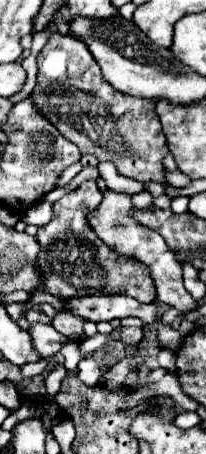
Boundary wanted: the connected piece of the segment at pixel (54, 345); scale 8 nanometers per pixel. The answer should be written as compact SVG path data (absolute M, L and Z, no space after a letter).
M30 322L28 334L32 336L32 346L40 354L40 358L50 358L60 350L60 344L66 340L80 340L80 338L68 338L56 332L50 324L40 324L40 322Z

